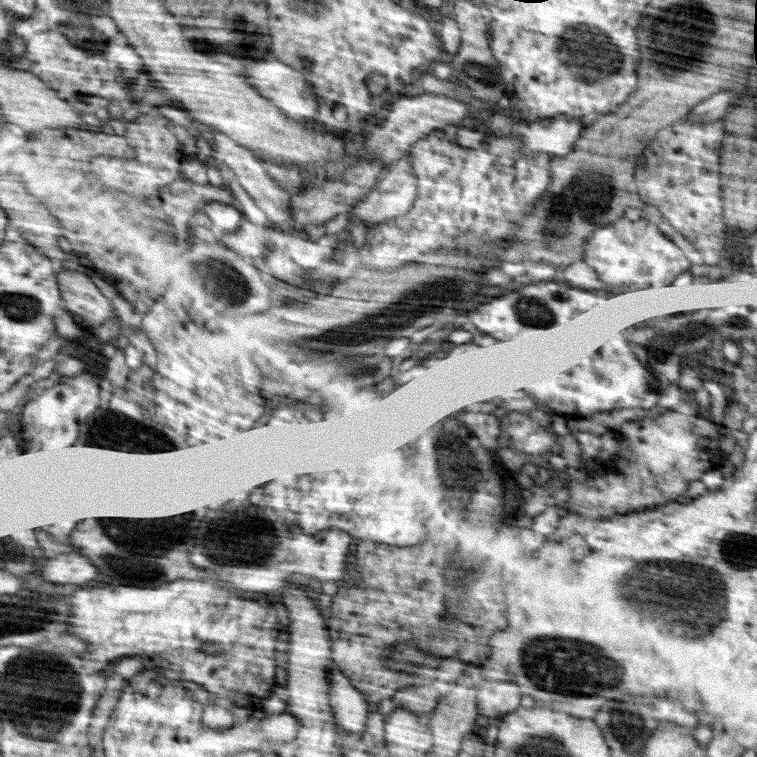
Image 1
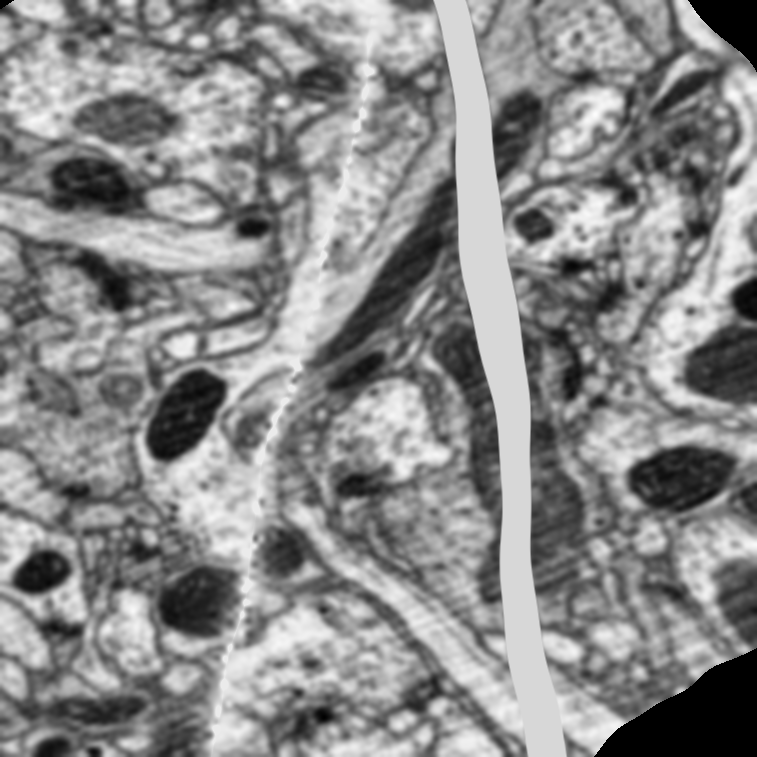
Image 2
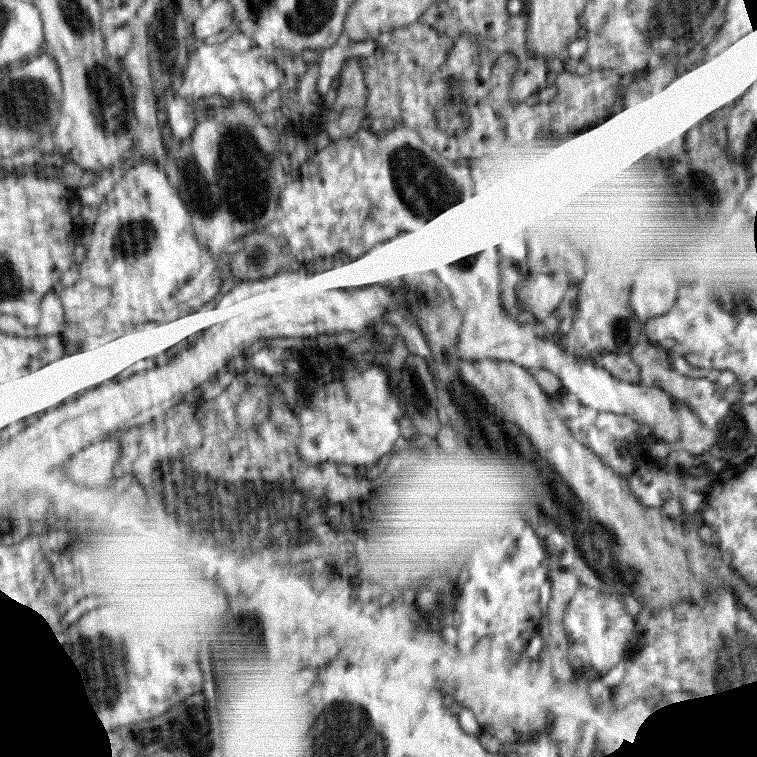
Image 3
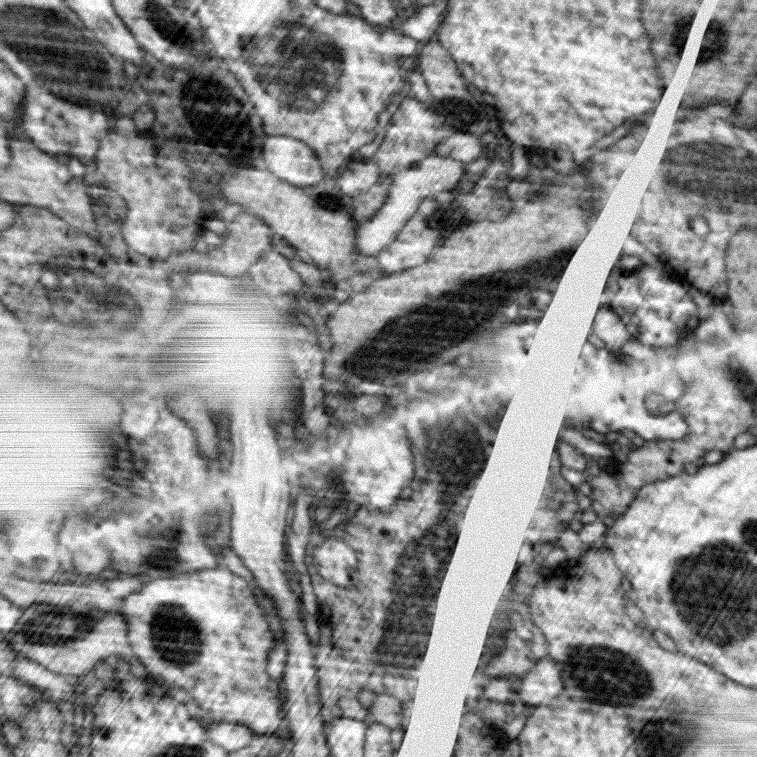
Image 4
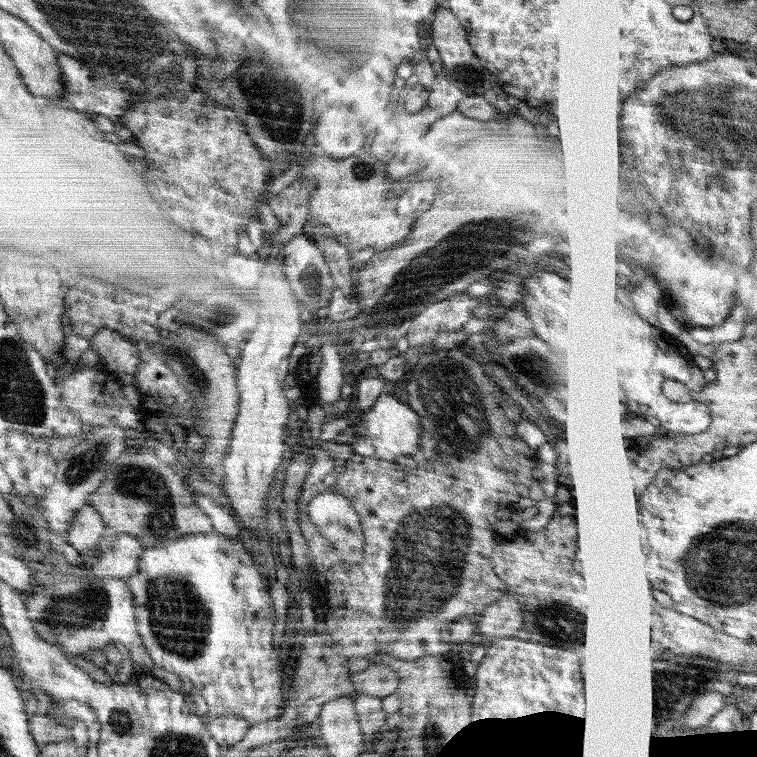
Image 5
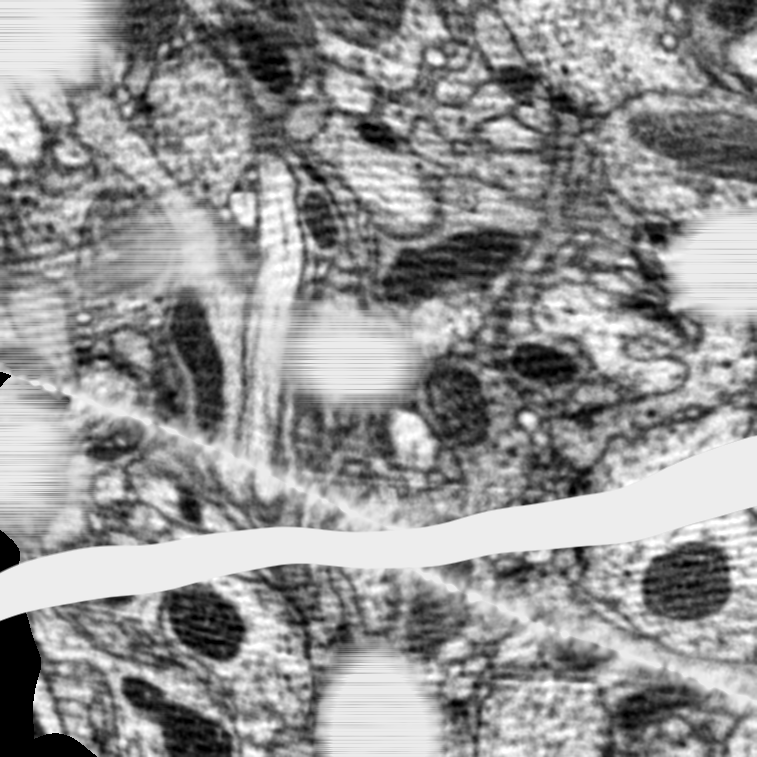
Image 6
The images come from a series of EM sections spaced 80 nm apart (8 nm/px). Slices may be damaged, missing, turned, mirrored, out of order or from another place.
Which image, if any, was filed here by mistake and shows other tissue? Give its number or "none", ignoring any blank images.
none

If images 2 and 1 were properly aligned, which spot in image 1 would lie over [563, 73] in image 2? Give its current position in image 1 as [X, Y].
[644, 202]

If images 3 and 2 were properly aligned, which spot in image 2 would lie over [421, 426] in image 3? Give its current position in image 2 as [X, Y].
[392, 354]

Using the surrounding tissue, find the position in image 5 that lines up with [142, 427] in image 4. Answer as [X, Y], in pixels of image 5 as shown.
[151, 379]

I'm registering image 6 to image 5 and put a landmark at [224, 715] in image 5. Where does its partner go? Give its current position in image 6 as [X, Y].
[249, 712]

